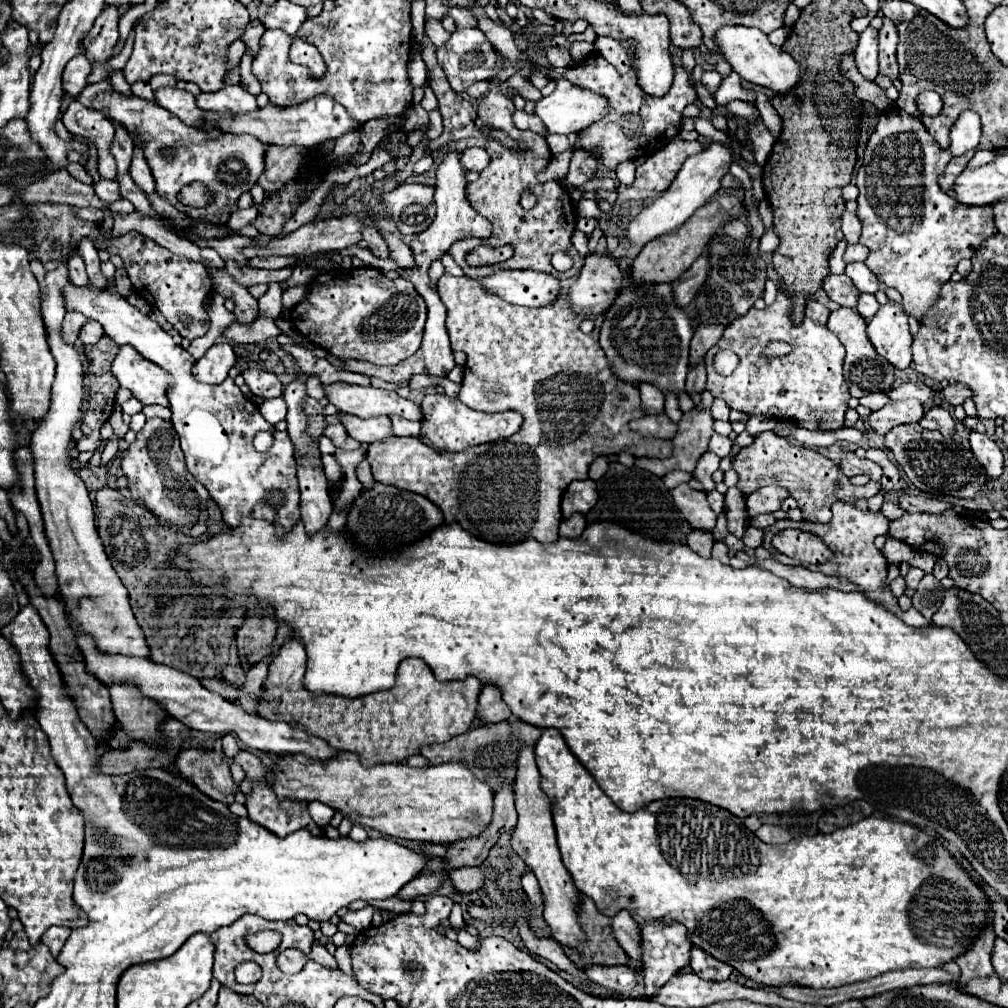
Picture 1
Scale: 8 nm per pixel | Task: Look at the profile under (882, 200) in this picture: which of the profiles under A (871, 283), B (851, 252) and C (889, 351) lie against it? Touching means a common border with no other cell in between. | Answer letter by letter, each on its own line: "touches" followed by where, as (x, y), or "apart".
A: touches (872, 271)
B: touches (868, 249)
C: touches (904, 310)

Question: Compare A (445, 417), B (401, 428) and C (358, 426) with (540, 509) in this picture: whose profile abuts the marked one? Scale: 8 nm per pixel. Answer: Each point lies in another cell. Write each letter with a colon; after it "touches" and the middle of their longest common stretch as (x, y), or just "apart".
A: touches (487, 412)
B: touches (408, 436)
C: touches (383, 440)

